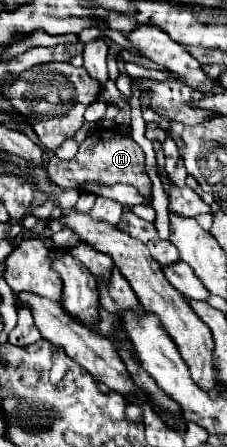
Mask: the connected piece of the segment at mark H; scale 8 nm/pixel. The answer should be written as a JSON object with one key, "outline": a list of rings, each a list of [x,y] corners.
{"outline":[[[106,130],[106,144],[102,144],[102,140],[98,136],[88,136],[80,144],[80,150],[72,160],[60,160],[55,156],[52,157],[48,162],[47,172],[50,179],[60,188],[80,188],[82,182],[98,182],[98,184],[106,184],[106,186],[130,184],[130,186],[138,188],[138,194],[142,194],[142,198],[146,198],[146,206],[150,206],[150,200],[152,200],[152,182],[144,168],[144,152],[124,132],[120,138],[120,132]]]}

